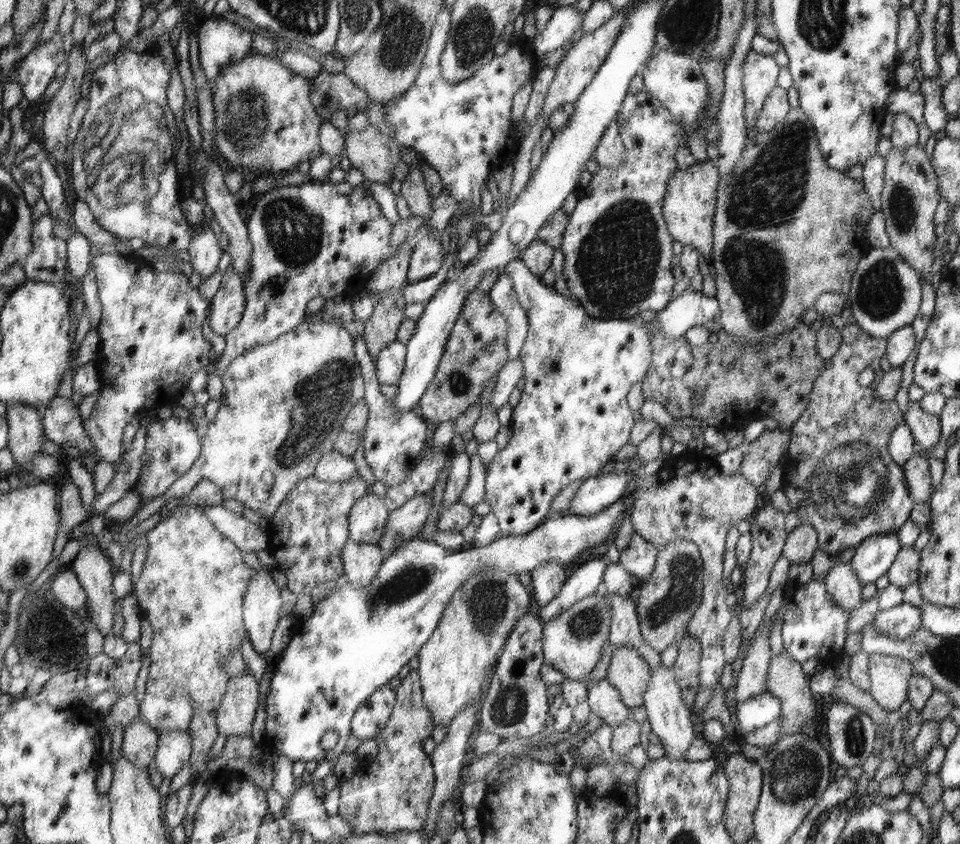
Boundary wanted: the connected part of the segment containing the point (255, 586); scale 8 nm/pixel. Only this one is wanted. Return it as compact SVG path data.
M258 569L244 594L244 626L247 639L263 657L270 648L272 632L281 616L280 586L274 584L270 571Z

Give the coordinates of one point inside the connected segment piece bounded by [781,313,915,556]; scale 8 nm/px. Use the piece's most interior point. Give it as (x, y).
(839, 477)

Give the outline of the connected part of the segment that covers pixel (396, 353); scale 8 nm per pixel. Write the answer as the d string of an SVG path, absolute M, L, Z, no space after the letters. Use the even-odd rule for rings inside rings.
M395 340L391 342L375 361L377 379L380 384L395 385L403 376L406 366L407 345Z

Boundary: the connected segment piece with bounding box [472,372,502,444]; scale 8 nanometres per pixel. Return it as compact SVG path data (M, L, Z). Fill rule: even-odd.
M498 373L488 380L486 387L484 387L484 392L481 394L480 418L478 418L478 421L472 428L475 439L479 444L495 440L502 426L500 425L500 421L498 421L497 410L494 410L494 406L492 405L494 400L493 388L495 387Z

